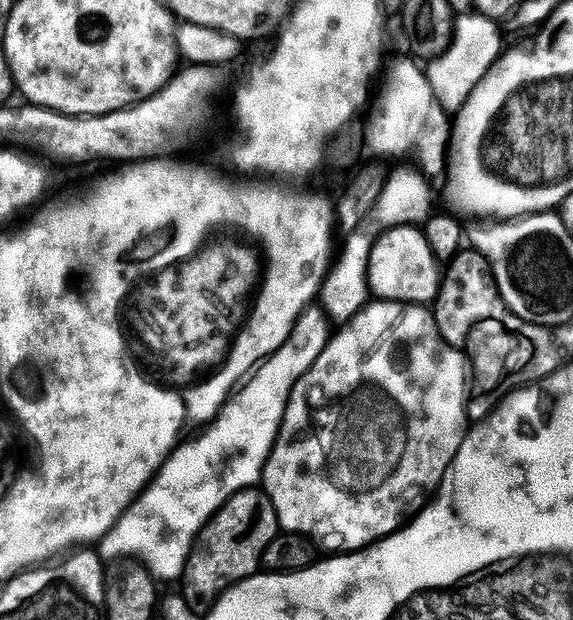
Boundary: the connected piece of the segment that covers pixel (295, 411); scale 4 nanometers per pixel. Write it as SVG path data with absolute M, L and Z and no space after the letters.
M377 300L366 304L365 309L355 314L355 318L351 318L338 332L341 333L338 336L336 333L323 354L319 354L315 366L311 366L311 370L299 378L285 407L285 417L263 473L263 491L273 503L278 525L285 532L309 537L325 554L363 552L371 545L400 532L425 509L440 488L447 470L453 465L455 454L459 454L459 446L463 446L465 441L465 399L469 396L469 388L471 392L471 372L467 367L465 353L453 348L441 337L436 315L428 307L400 304L394 300Z

